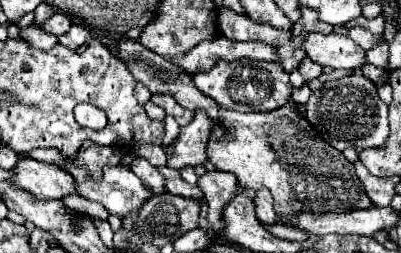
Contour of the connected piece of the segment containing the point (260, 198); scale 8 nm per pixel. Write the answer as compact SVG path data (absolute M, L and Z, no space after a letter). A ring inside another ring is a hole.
M259 191L255 193L255 211L257 211L257 217L265 223L265 225L275 225L277 221L277 215L273 211L273 197L271 193L267 191Z

